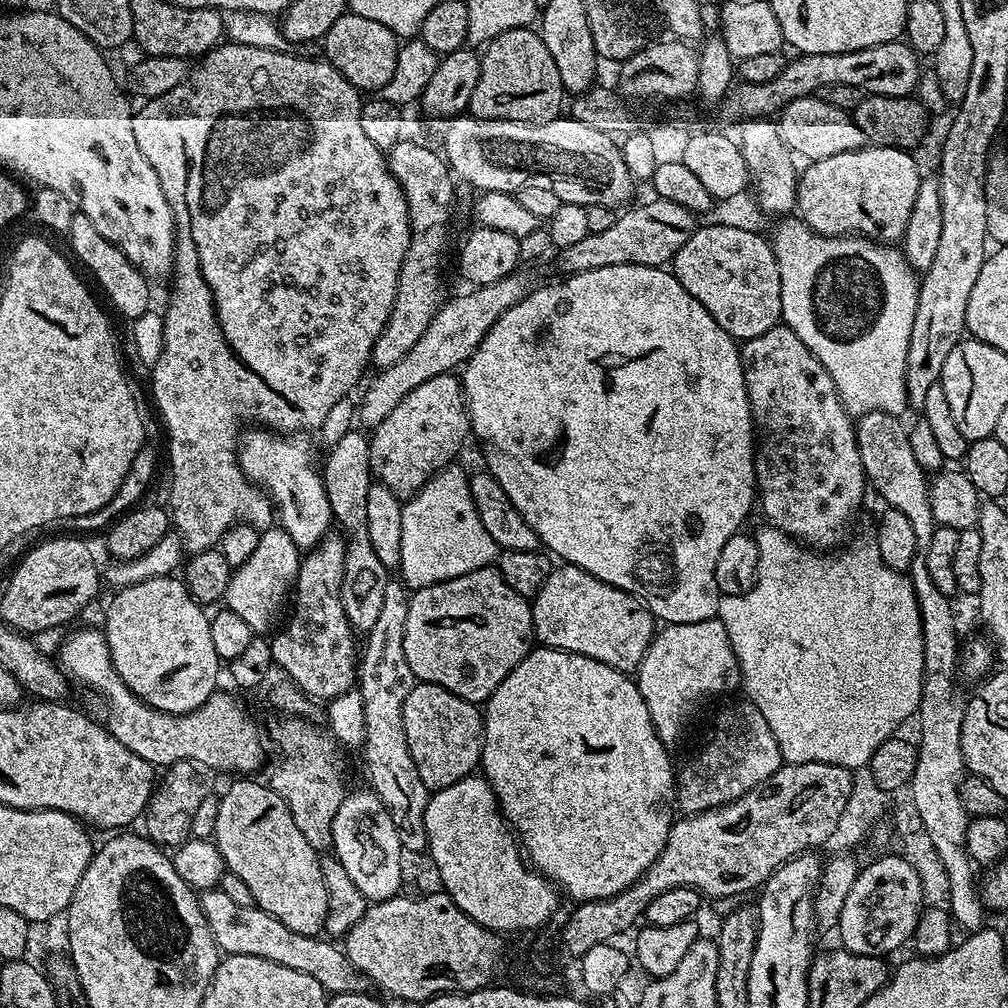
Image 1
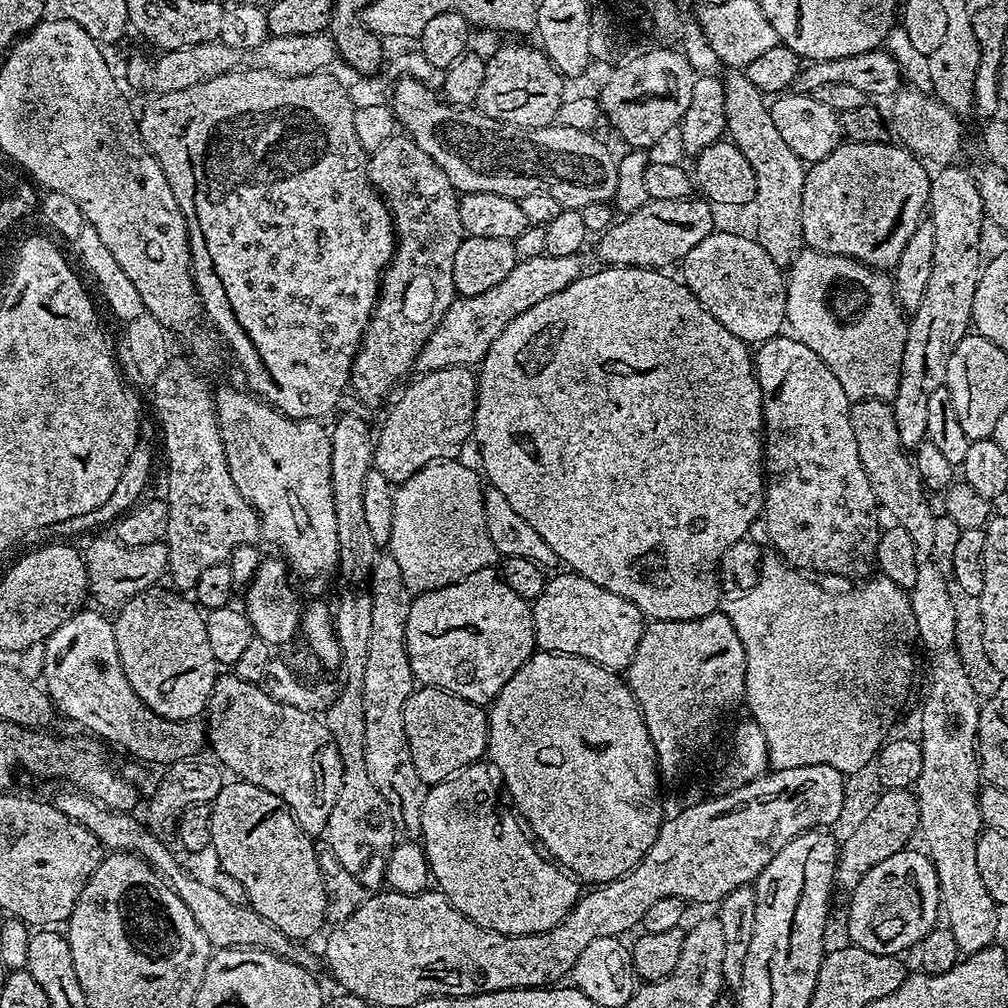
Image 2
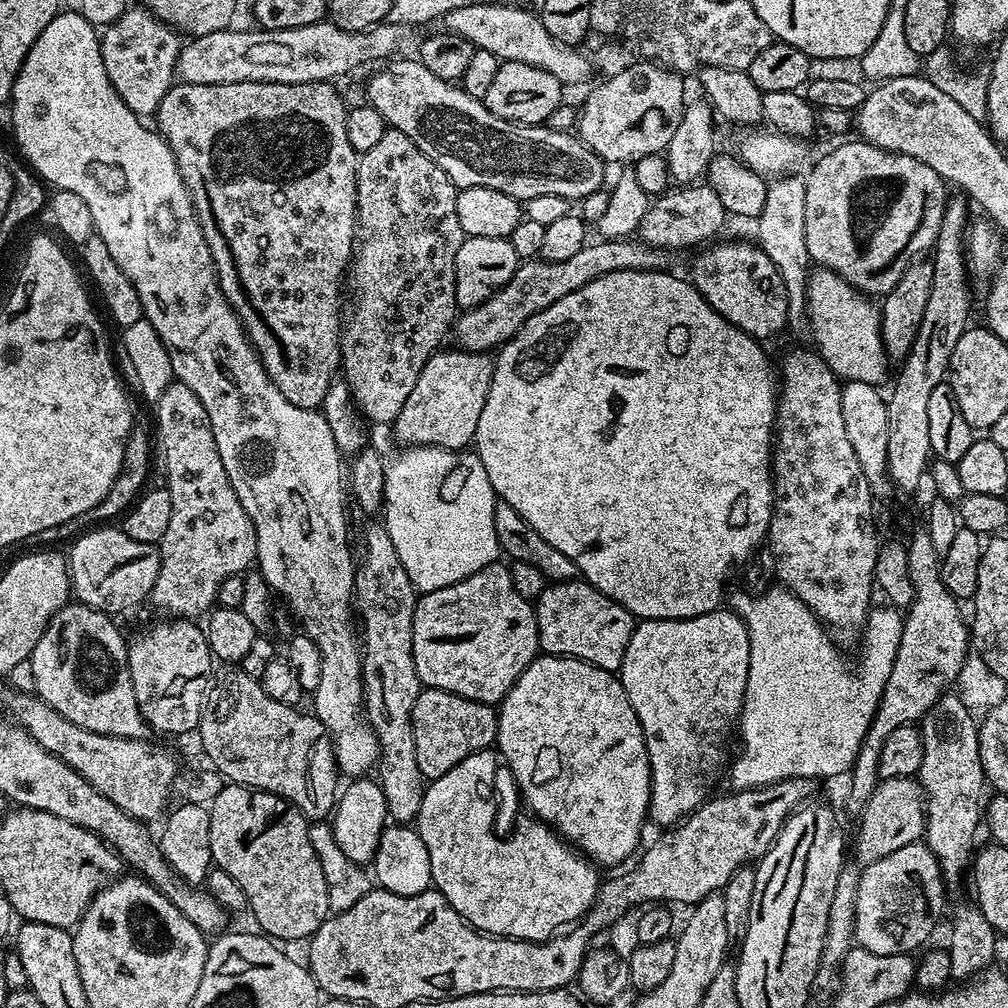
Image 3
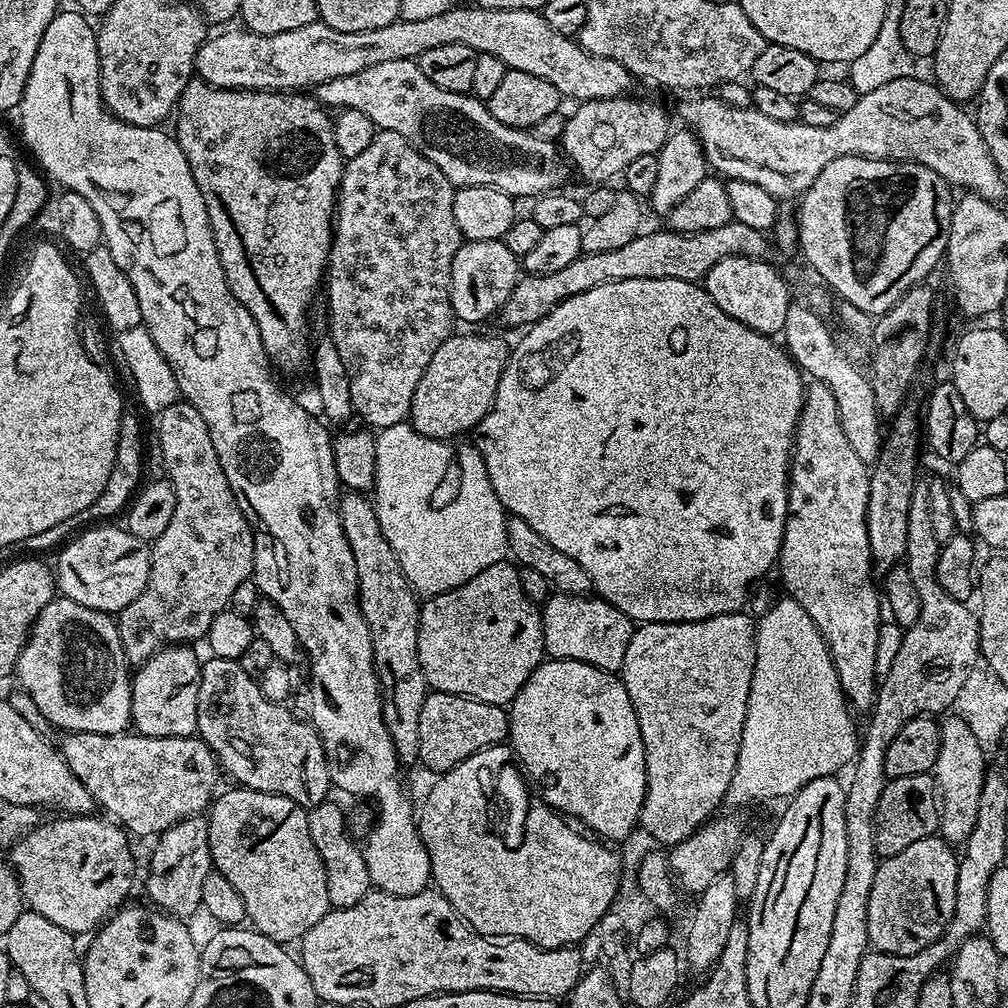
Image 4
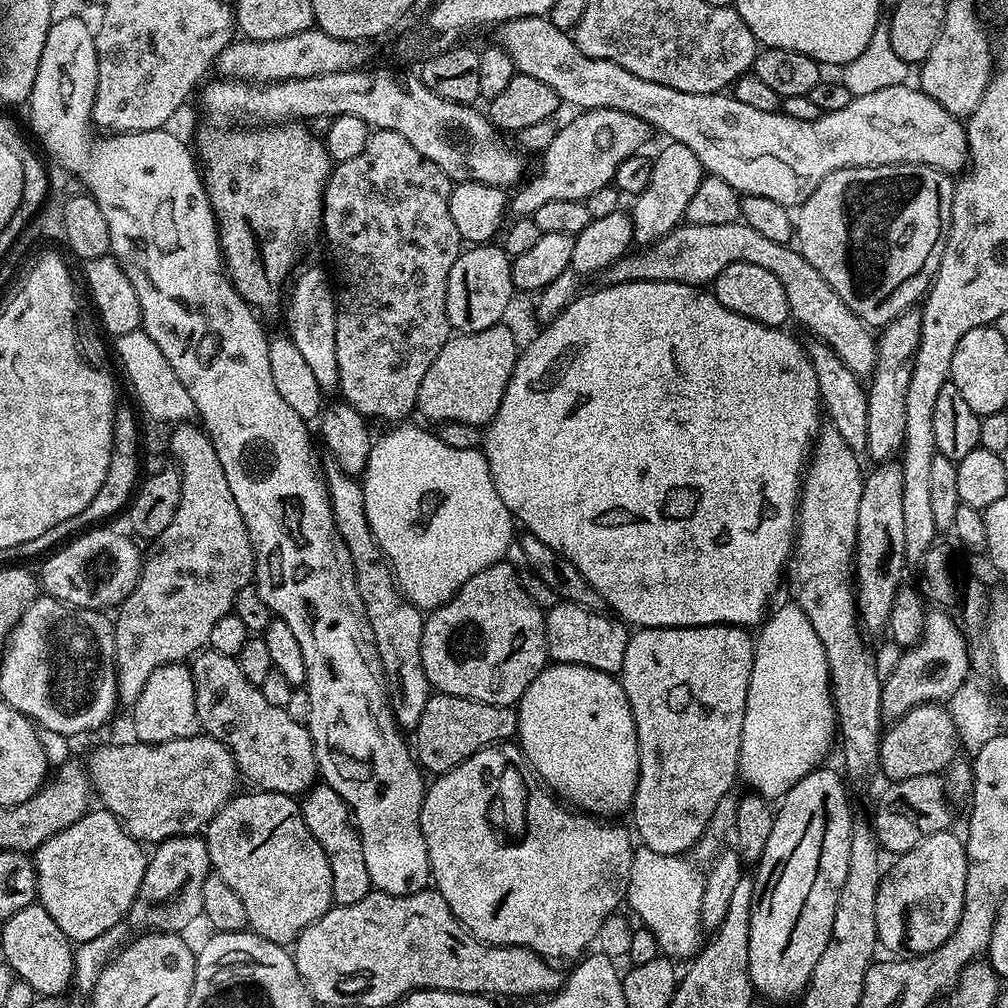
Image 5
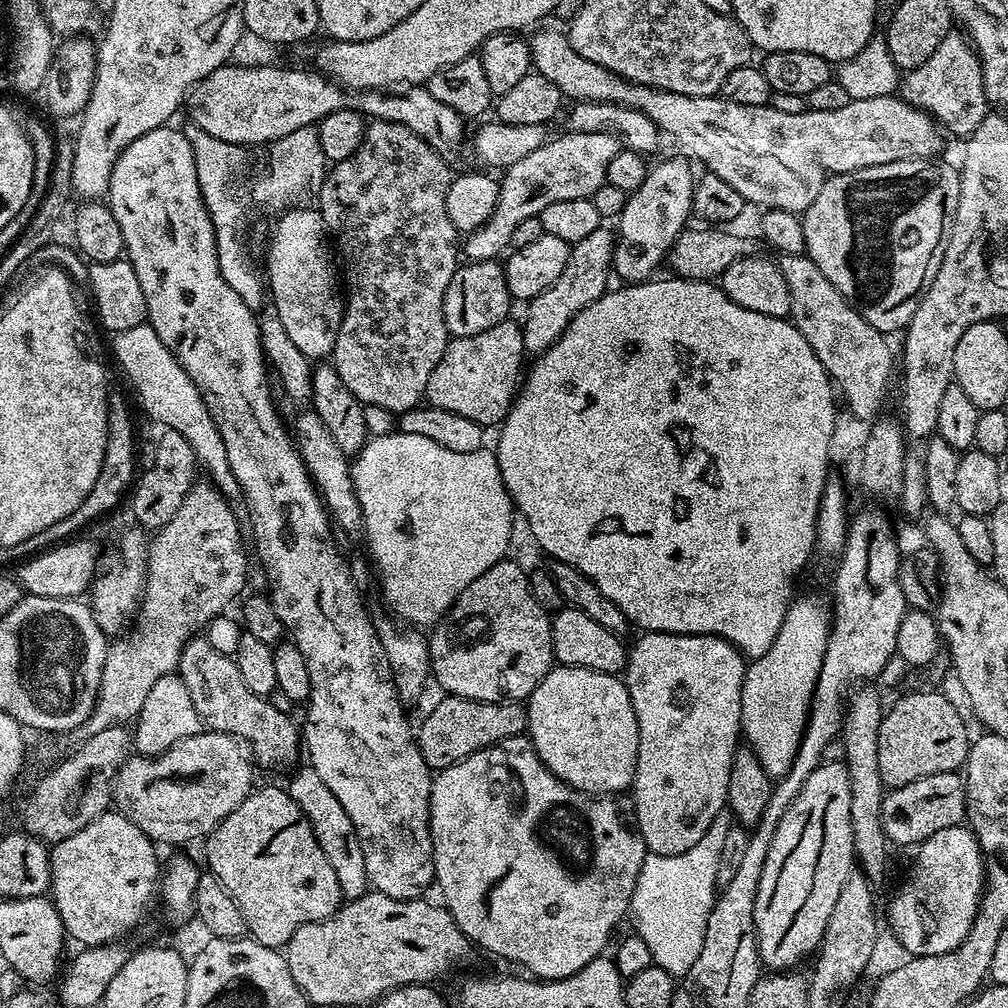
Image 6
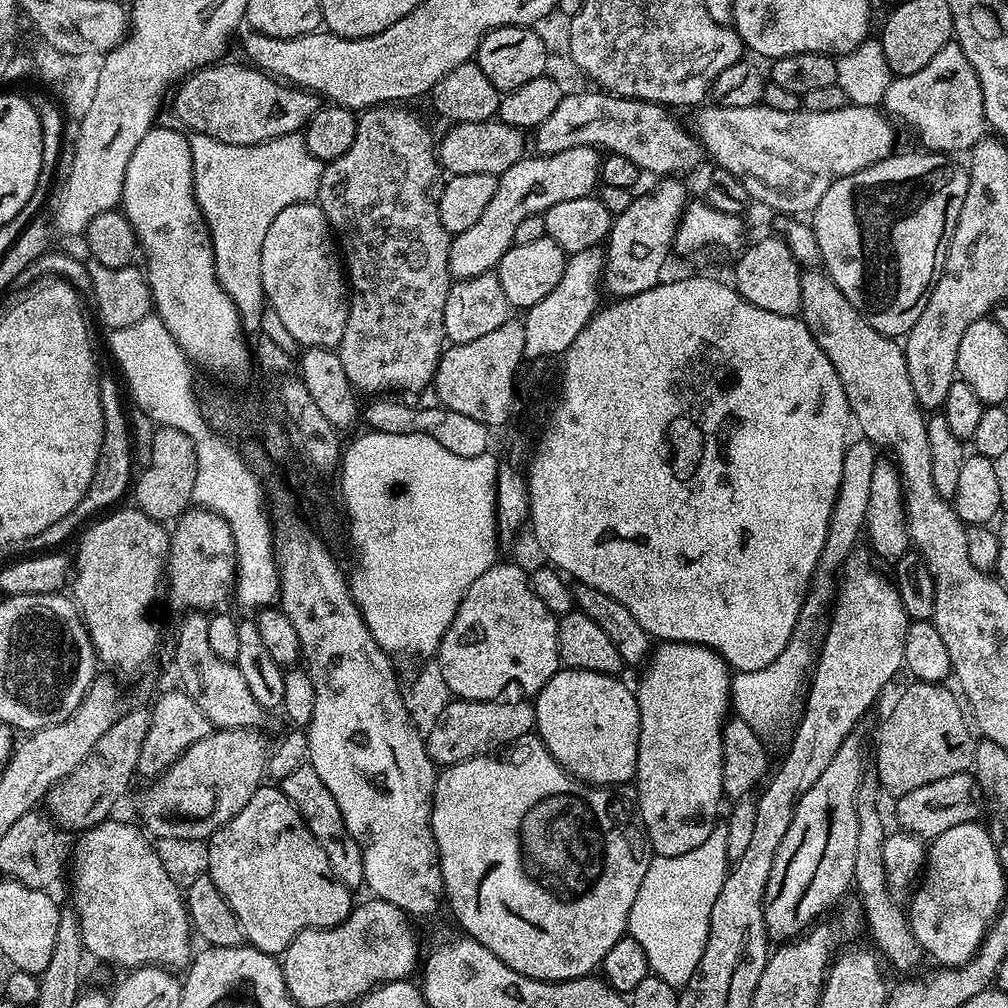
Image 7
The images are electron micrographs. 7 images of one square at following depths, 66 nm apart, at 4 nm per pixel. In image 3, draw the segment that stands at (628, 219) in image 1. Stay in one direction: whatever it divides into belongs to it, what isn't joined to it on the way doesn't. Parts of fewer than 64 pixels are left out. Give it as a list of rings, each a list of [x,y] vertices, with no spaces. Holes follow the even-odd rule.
[[[697,182],[687,186],[676,186],[655,197],[649,207],[644,221],[638,229],[638,236],[652,248],[692,248],[695,244],[704,246],[709,243],[725,227],[726,213],[722,206],[722,198],[714,194],[707,182]]]

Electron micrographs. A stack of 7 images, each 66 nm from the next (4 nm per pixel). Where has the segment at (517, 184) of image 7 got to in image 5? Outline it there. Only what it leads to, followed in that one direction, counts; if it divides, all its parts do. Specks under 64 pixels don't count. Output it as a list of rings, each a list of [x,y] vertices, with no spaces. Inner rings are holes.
[[[590,108],[575,113],[568,125],[557,127],[554,142],[542,154],[540,172],[527,177],[511,193],[510,208],[517,217],[530,218],[545,202],[587,200],[594,190],[609,187],[616,179],[616,168],[626,158],[637,155],[648,140],[648,123],[634,114],[609,108]]]

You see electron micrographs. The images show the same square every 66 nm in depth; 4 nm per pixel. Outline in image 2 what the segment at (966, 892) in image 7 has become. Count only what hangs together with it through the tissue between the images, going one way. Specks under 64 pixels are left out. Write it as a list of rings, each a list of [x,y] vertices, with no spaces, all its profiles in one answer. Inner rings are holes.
[[[905,850],[898,854],[890,854],[890,858],[886,858],[886,862],[878,862],[878,866],[874,866],[869,870],[865,876],[858,882],[858,886],[851,889],[850,896],[852,901],[848,904],[848,936],[855,947],[861,948],[862,950],[870,950],[870,954],[882,954],[883,956],[900,956],[910,946],[914,946],[914,942],[918,942],[921,938],[928,935],[933,928],[937,927],[938,924],[938,889],[936,886],[936,871],[932,865],[931,860],[928,859],[927,855],[923,851],[917,850]]]

